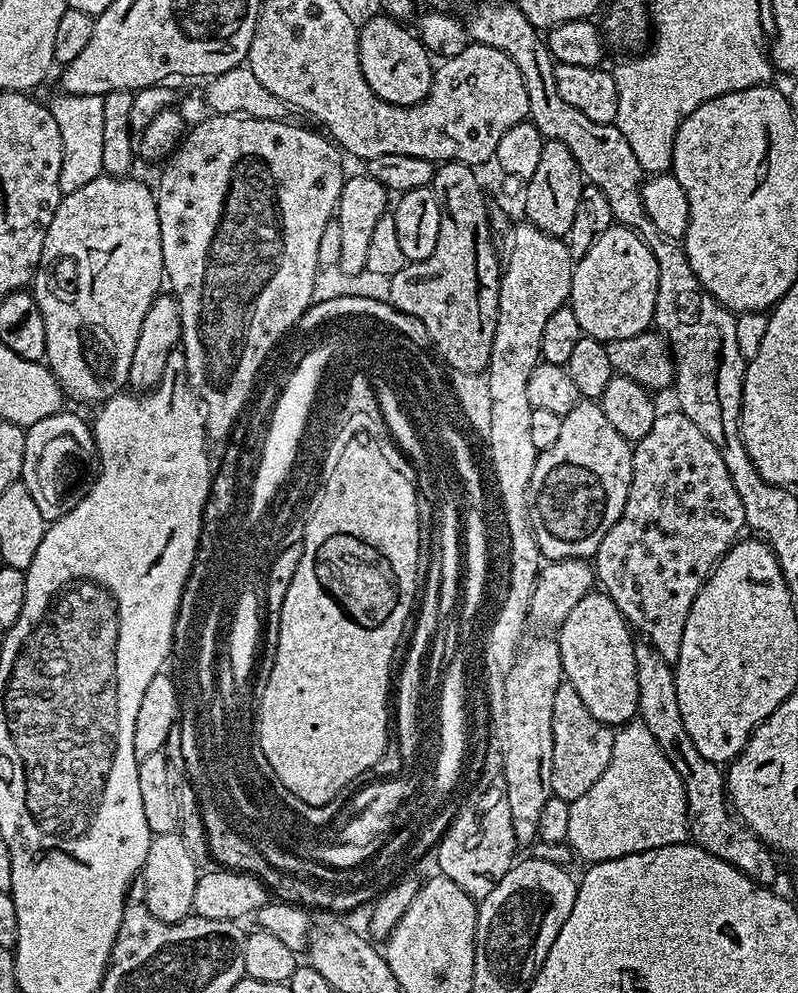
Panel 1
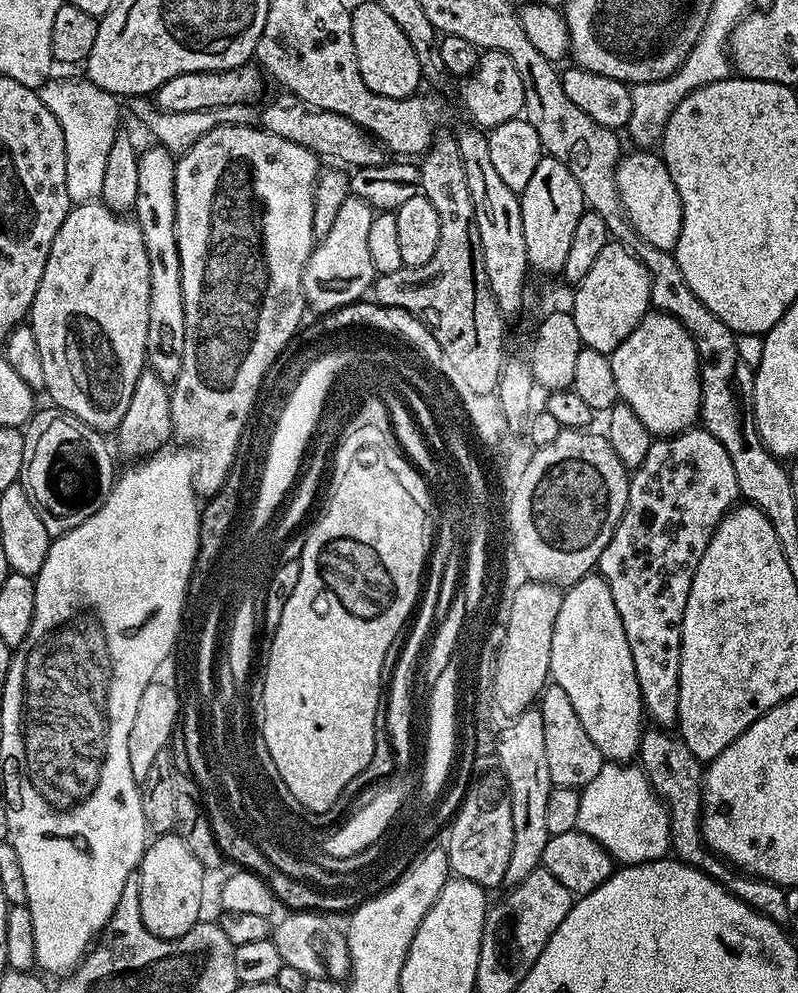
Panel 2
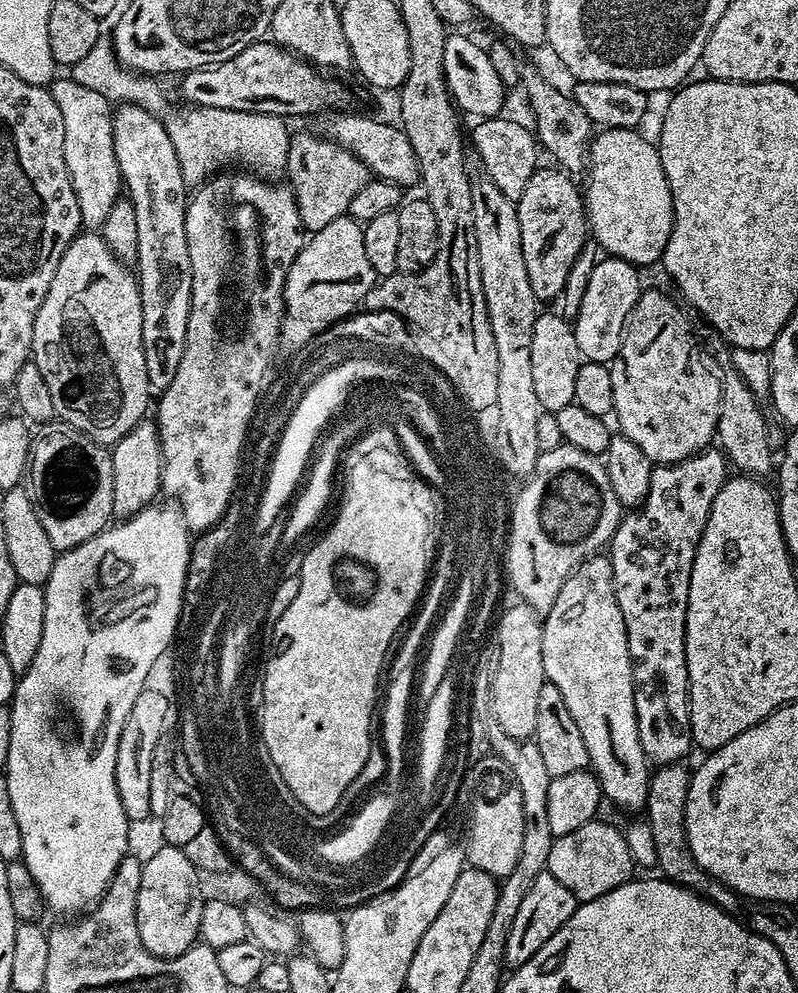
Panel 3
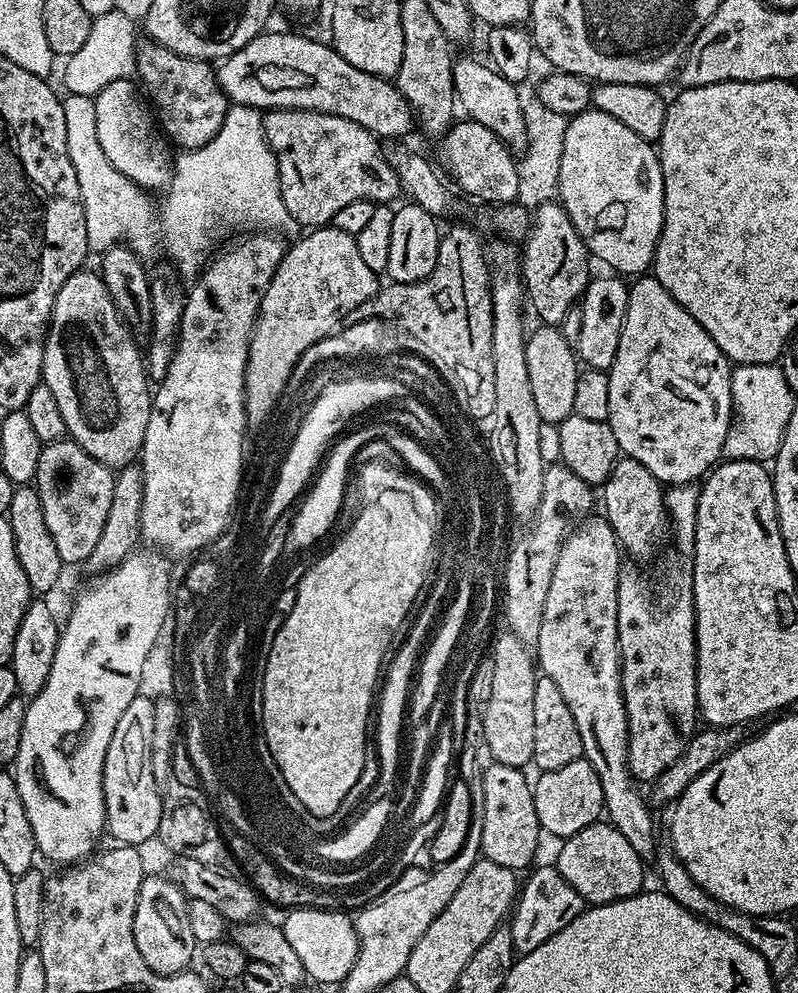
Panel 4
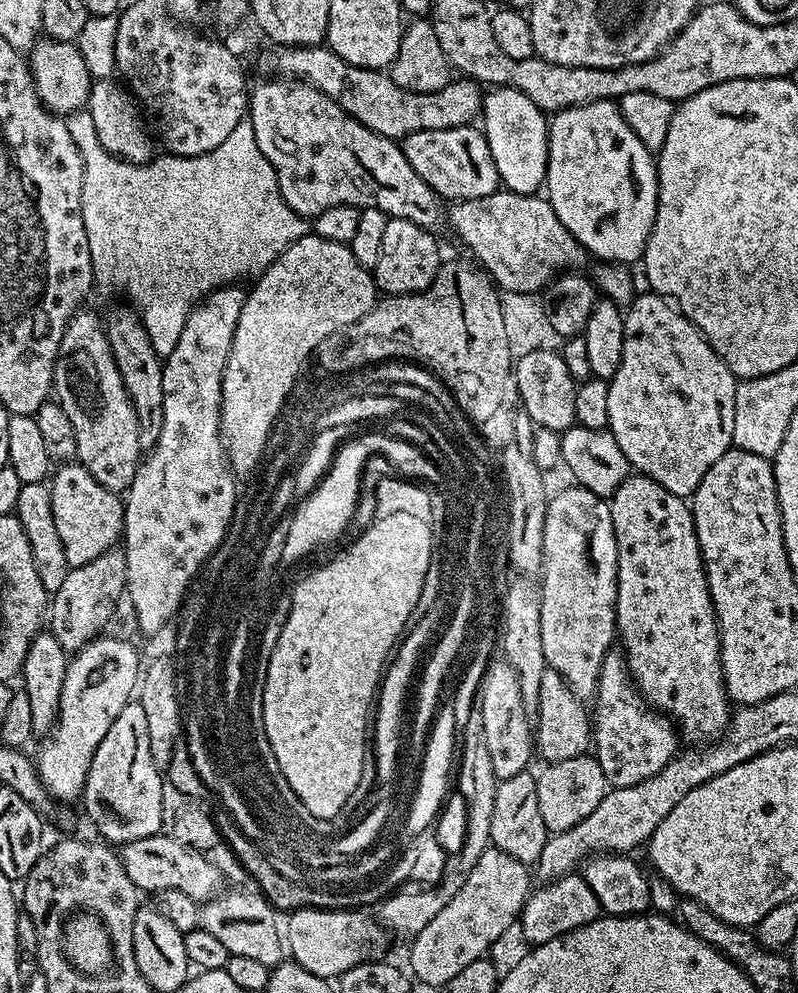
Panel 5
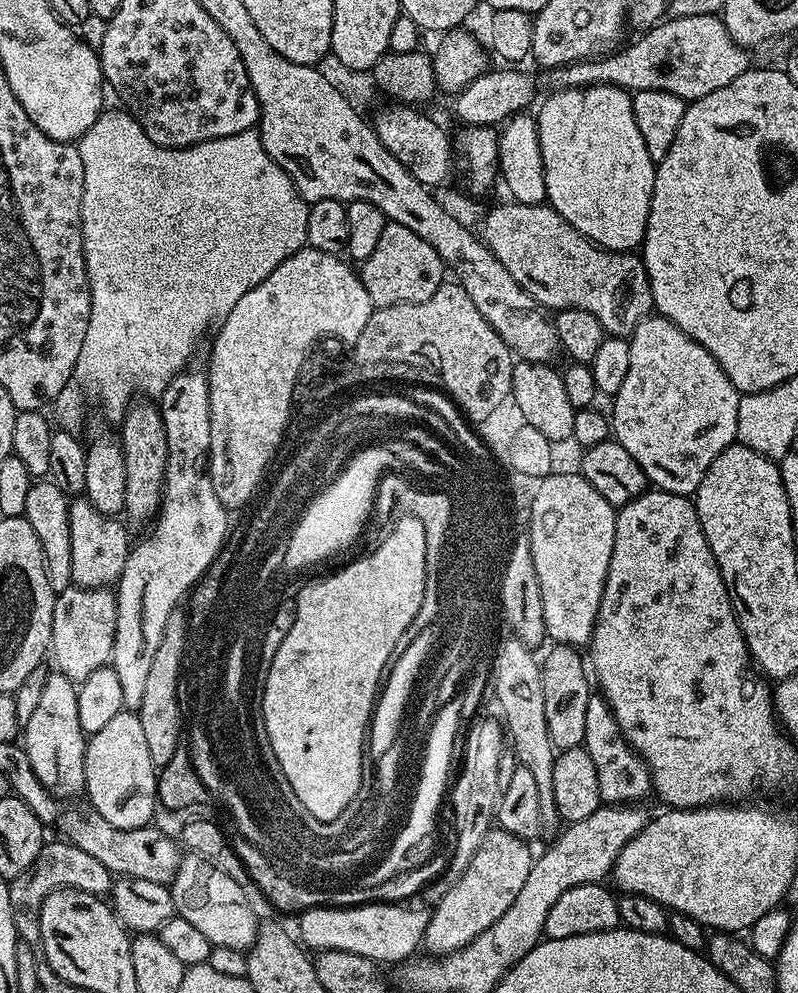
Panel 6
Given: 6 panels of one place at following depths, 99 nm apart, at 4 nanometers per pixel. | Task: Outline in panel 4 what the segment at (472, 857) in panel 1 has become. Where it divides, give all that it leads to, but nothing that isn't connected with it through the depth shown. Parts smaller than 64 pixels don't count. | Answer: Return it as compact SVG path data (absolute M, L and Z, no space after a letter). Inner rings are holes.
M495 762L489 763L489 768L485 767L480 773L482 778L482 842L480 843L481 857L490 862L498 862L498 866L506 866L513 870L521 870L520 868L527 869L533 863L532 859L536 856L536 847L540 844L540 836L542 837L542 829L538 822L538 810L534 810L534 794L532 793L533 781L527 780L524 777L526 774L524 768L515 768L514 766L506 766L505 764L498 764Z

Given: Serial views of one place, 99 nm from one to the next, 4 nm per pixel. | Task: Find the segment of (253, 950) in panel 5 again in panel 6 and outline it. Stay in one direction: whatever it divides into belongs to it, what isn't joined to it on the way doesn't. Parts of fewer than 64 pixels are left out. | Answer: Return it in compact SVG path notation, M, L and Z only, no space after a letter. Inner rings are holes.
M208 862L185 863L170 887L176 906L176 915L191 922L214 946L247 951L259 932L256 918L248 898L239 882L228 872L219 872Z

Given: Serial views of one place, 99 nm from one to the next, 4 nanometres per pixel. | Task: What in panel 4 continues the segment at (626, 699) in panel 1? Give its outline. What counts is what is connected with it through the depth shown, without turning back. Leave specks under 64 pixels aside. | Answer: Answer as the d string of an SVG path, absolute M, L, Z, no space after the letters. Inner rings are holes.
M584 518L573 527L564 539L562 550L558 554L558 562L554 566L554 578L550 578L550 590L546 590L546 606L542 614L542 630L538 630L538 642L534 646L534 656L538 661L538 668L543 675L554 678L554 682L558 685L558 690L562 690L562 698L566 698L566 706L570 706L570 714L574 714L574 722L578 725L578 734L582 737L582 750L584 751L583 759L590 762L590 766L594 766L594 770L598 770L598 782L602 782L602 794L604 795L604 811L606 820L613 827L617 828L626 841L634 846L634 850L638 850L638 856L642 858L645 864L655 861L658 851L658 843L656 844L656 828L652 825L652 812L648 808L644 808L644 804L640 801L640 792L637 781L632 775L632 771L628 768L628 719L626 718L626 706L622 698L622 690L620 689L620 651L618 650L618 578L622 571L620 565L620 555L622 549L620 543L616 541L614 530L609 526L607 520L603 518Z

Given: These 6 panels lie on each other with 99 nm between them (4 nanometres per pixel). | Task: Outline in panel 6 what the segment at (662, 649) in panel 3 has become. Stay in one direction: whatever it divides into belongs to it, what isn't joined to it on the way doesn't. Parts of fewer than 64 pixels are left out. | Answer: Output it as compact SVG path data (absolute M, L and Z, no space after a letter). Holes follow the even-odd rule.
M589 695L586 702L586 734L582 747L594 762L594 770L598 773L598 794L605 805L632 806L652 792L652 775L643 758L620 732L618 722L603 695Z

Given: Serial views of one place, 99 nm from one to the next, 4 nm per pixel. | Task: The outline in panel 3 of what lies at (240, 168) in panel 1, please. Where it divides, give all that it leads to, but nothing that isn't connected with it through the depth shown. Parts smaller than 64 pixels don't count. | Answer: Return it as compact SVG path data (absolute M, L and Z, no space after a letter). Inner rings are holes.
M221 170L191 193L185 210L186 244L193 266L185 353L174 380L159 393L160 405L155 405L154 419L164 463L160 486L165 493L176 496L175 503L192 534L215 527L232 501L240 479L248 427L266 384L264 375L280 344L286 274L306 239L291 187L284 182L267 184L264 180L267 179L244 170Z

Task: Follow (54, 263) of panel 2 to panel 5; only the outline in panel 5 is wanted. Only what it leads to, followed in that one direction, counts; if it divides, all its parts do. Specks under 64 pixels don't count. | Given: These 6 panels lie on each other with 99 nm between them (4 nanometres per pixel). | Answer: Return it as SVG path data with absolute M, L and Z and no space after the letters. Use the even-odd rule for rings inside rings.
M81 310L62 334L52 375L55 399L74 425L76 460L106 490L127 493L142 463L138 418L116 365L105 325L92 312Z

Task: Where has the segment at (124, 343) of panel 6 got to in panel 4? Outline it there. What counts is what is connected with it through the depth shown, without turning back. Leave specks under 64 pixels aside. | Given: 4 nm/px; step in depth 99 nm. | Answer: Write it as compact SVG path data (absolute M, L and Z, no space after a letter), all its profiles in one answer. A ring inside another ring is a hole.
M65 95L62 100L63 114L66 119L66 150L70 162L74 163L78 177L79 192L82 194L82 206L86 214L86 238L93 253L103 254L109 248L127 245L137 256L149 258L159 248L168 248L168 256L173 260L175 271L181 277L195 277L209 263L208 251L224 236L227 228L256 228L252 230L271 230L276 234L285 234L297 227L297 222L286 210L280 193L280 175L276 165L276 155L264 137L264 118L259 108L233 103L228 110L228 118L218 130L218 134L206 146L181 151L175 157L172 180L163 193L164 201L160 208L151 200L147 191L118 172L98 144L95 129L95 106L86 96Z

